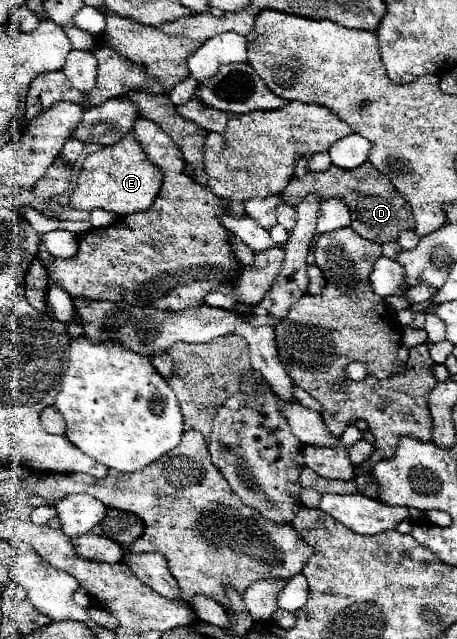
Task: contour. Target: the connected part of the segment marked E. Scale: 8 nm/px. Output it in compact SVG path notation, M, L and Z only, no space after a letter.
M130 131L118 143L102 147L100 151L86 157L78 175L78 185L70 195L68 207L84 211L106 209L116 215L146 211L154 203L162 187L162 177L164 177L162 169L146 159L140 143L134 137L134 131Z

